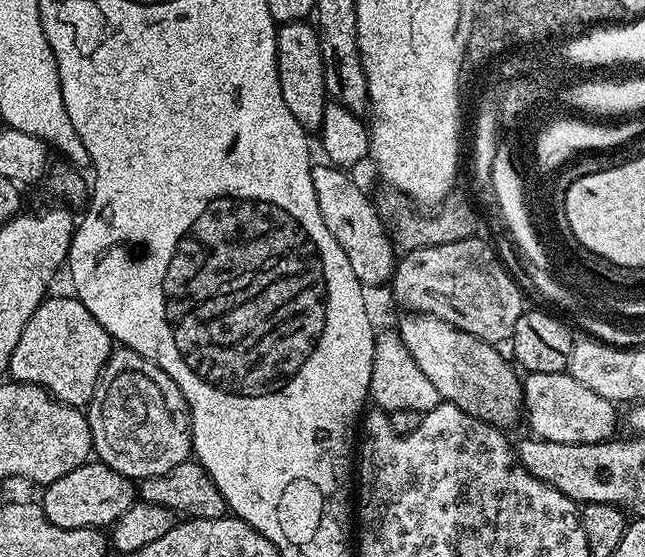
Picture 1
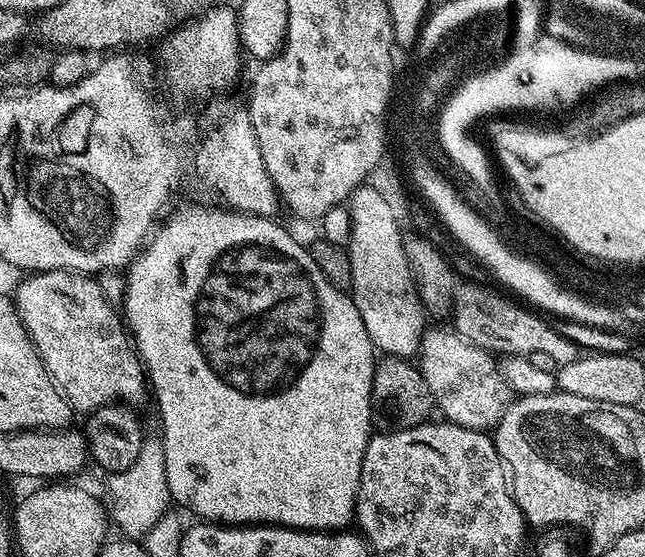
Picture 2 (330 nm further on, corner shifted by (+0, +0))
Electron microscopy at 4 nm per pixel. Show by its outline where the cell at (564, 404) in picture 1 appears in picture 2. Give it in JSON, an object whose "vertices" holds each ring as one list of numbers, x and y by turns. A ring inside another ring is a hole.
{"vertices":[[429,327,418,345,418,367,422,378,426,378,426,386,430,386,430,394,438,412,450,424,477,430,492,430,508,409,510,389,503,372,498,367,498,360,487,348,480,348,464,339,459,332,444,328]]}

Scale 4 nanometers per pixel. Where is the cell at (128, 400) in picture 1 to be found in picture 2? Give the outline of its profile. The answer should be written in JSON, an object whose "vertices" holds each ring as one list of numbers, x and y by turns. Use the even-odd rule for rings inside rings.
{"vertices":[[54,270,53,272,37,272,21,279,14,291,16,313,40,360,48,377,56,383,61,394,77,413,87,414,103,404,123,402,129,406,139,405,139,400,146,396,146,373,140,358,136,354,130,333,122,319,121,313,114,309,113,301,99,288,99,282,88,274]]}

